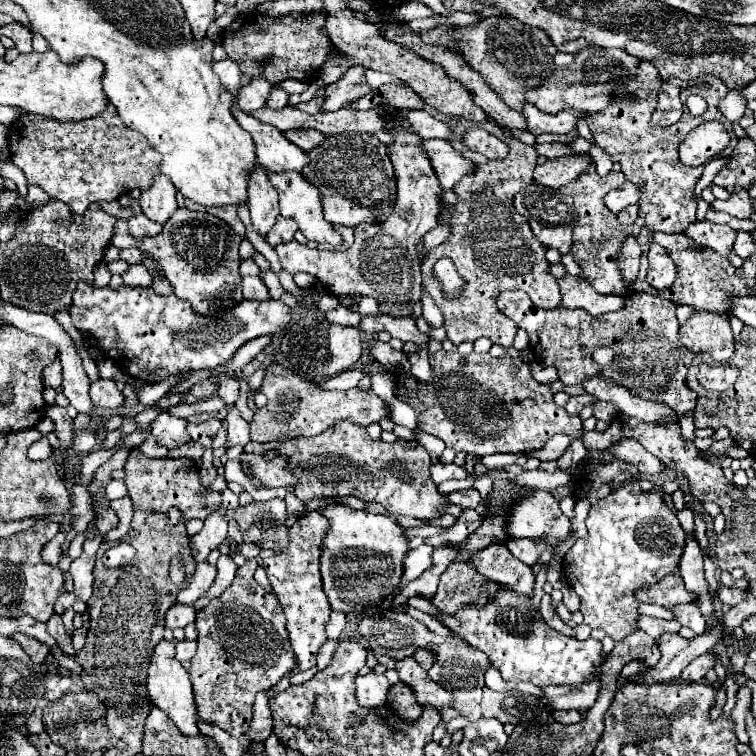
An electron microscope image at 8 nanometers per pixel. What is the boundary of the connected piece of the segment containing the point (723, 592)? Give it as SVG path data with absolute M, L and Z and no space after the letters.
M719 587L719 599L723 601L723 603L727 603L727 605L737 605L739 601L743 601L745 599L745 591L741 591L741 589L737 589L737 587Z

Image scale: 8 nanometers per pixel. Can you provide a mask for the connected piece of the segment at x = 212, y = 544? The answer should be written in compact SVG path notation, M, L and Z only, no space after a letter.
M209 519L205 521L203 529L191 537L191 559L195 565L205 563L207 555L219 547L227 539L227 521L223 519Z

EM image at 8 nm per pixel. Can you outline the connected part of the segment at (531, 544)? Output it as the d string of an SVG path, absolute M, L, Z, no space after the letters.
M515 539L507 543L509 551L513 553L515 559L519 559L525 565L535 565L539 561L539 555L547 547L547 539Z

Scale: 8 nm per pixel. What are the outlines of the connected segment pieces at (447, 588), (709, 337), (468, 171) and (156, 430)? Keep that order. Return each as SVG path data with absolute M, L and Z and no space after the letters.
M451 563L441 575L433 605L445 615L455 615L467 605L483 607L485 603L493 603L501 589L499 583L477 573L472 564Z
M693 311L691 319L681 325L681 343L693 353L709 353L717 363L729 361L735 351L729 319L709 311Z
M429 139L423 143L433 163L433 169L437 171L437 177L441 179L443 189L453 189L463 177L473 175L477 171L477 165L471 159L465 159L459 151L455 151L449 141Z
M161 411L159 417L151 425L151 435L155 441L167 449L183 447L191 441L191 435L187 433L187 421L169 415L167 411Z

